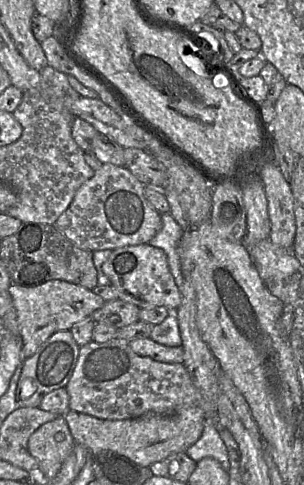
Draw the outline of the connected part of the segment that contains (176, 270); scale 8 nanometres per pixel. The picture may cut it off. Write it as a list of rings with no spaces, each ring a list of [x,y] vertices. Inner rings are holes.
[[[168,212],[162,214],[162,228],[149,241],[150,245],[161,248],[165,252],[170,271],[179,289],[184,282],[178,248],[183,233],[183,229],[172,216],[171,212]]]

